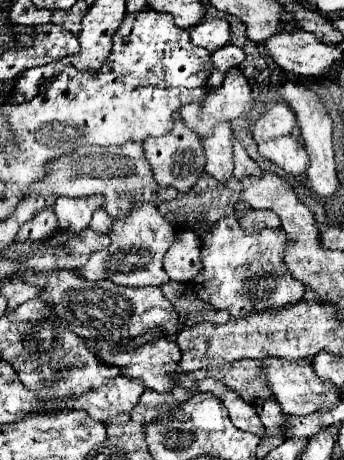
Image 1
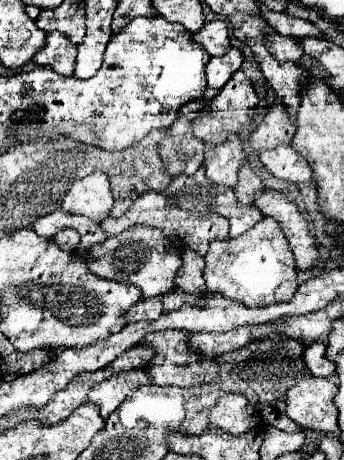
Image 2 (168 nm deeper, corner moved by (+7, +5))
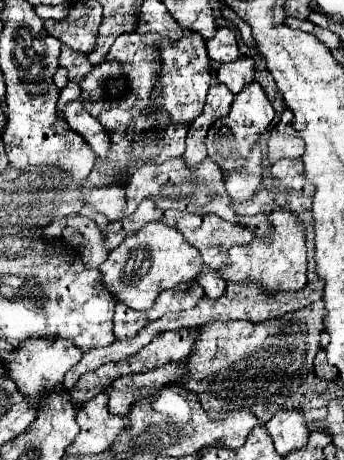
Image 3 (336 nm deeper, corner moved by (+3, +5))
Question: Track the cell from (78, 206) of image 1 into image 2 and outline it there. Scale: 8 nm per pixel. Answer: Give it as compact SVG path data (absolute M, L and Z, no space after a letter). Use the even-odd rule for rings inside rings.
M95 171L81 181L75 181L67 191L61 209L73 215L85 215L97 223L109 217L113 207L109 177L103 171Z

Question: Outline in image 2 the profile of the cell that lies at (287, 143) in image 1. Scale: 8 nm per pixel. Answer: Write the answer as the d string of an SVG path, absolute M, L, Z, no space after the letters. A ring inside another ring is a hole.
M279 145L269 151L261 151L259 155L263 167L273 173L277 179L285 179L291 183L307 183L311 181L311 167L305 163L301 155L289 145Z

